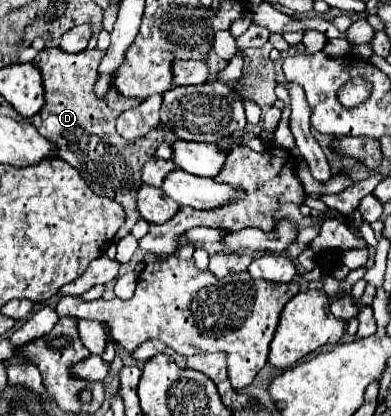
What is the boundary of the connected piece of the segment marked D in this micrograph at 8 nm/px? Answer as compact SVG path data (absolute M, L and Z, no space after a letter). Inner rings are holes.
M48 46L42 52L38 52L34 66L40 70L42 80L44 80L44 108L40 110L42 124L38 132L46 138L52 140L58 146L58 156L72 164L80 176L92 184L90 188L108 198L116 198L118 204L122 204L126 212L126 220L120 226L120 230L114 236L114 242L128 236L132 226L138 222L140 214L136 208L136 192L142 186L140 184L140 168L144 162L148 162L154 156L156 146L164 142L164 130L154 128L150 134L138 140L124 140L116 132L116 118L134 106L140 104L140 100L128 100L112 88L108 92L108 100L100 104L92 96L92 84L96 82L96 68L102 60L104 52L94 48L94 50L84 50L78 54L68 54L62 52L58 46ZM92 122L104 122L104 128L100 128L100 142L104 142L104 148L96 150L92 148Z

